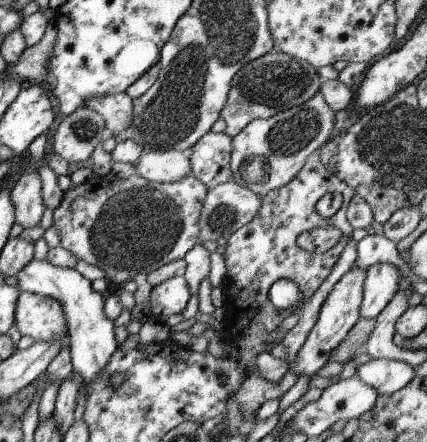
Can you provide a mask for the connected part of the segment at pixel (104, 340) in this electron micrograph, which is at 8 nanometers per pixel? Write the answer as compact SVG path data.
M32 258L28 265L24 265L18 271L16 277L17 289L20 292L49 297L56 303L60 303L64 323L66 323L65 335L68 340L71 367L82 377L83 384L92 383L117 348L112 321L104 317L101 294L94 291L91 282L84 279L74 268L56 267L50 265L48 260L36 261Z

